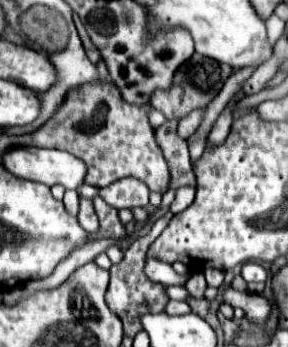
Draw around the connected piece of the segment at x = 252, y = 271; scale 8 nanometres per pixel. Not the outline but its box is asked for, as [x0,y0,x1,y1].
[242,261,266,281]

